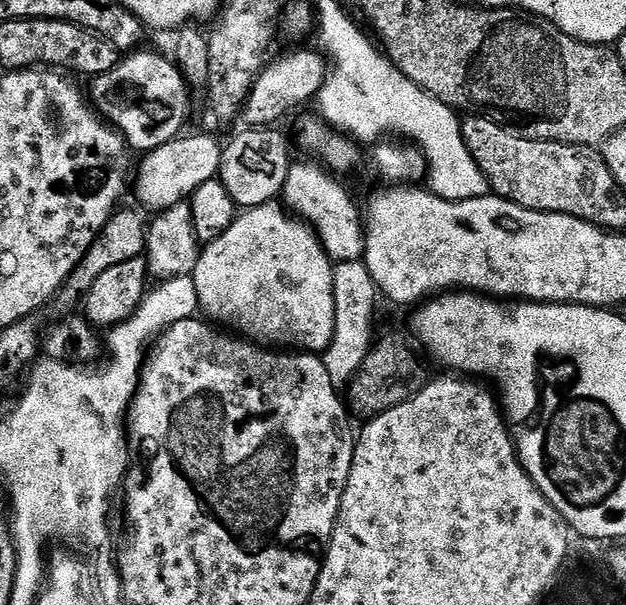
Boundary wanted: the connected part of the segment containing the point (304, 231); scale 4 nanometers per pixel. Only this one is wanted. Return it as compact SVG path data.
M279 201L244 210L221 237L200 250L193 272L199 311L212 324L226 325L256 345L294 349L299 353L323 353L335 333L335 268L310 226L298 217L292 218L292 223L283 223L283 211L284 204Z

